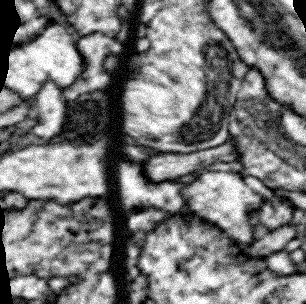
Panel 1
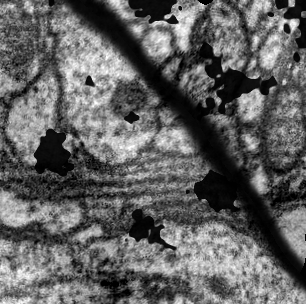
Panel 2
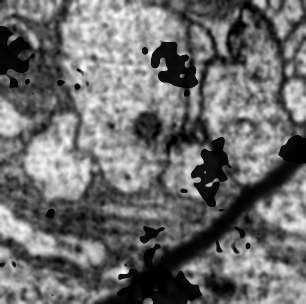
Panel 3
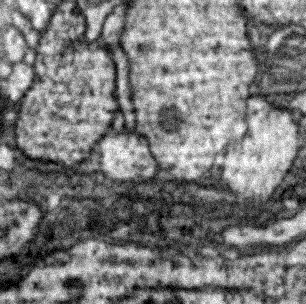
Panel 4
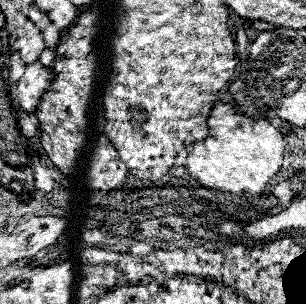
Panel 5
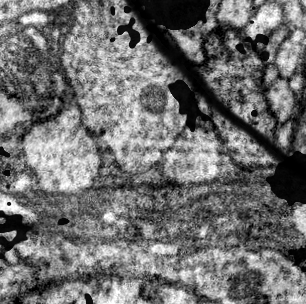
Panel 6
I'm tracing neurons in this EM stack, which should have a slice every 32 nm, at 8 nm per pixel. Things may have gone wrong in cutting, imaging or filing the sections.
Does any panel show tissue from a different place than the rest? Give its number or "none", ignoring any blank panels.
1

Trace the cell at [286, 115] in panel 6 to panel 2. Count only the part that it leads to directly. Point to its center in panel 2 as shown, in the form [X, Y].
[250, 103]

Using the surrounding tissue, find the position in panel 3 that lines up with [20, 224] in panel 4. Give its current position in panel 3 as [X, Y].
[272, 207]

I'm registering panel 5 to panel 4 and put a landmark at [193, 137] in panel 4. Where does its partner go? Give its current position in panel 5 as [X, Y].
[156, 136]

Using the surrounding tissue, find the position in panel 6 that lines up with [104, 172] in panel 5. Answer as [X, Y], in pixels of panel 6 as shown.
[185, 159]

